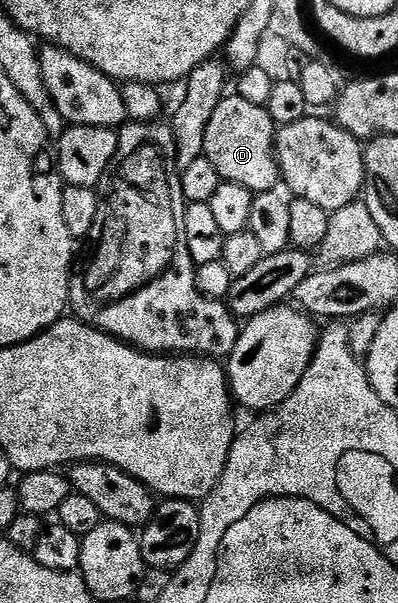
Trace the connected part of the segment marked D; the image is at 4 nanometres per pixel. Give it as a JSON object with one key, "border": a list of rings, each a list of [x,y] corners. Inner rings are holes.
{"border":[[[230,93],[220,101],[220,105],[216,105],[216,113],[212,113],[212,121],[208,121],[208,133],[204,133],[204,158],[216,165],[216,173],[220,173],[220,177],[227,183],[244,185],[255,193],[271,191],[280,183],[278,156],[274,153],[275,138],[276,125],[265,107],[252,105],[252,101],[244,101],[244,97]]]}

